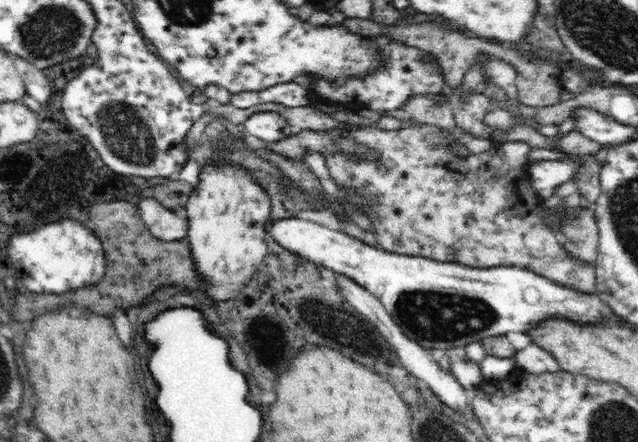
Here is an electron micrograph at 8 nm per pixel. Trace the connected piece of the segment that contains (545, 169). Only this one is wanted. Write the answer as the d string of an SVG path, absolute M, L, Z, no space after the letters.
M580 159L530 162L527 171L530 174L531 187L547 199L576 174L578 166L580 166Z

